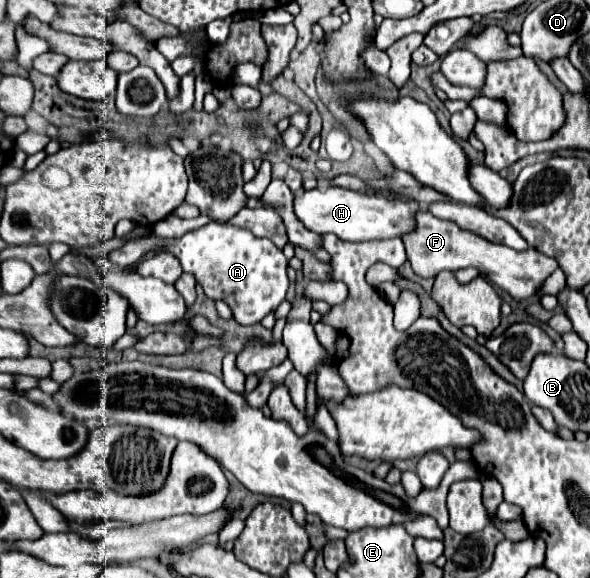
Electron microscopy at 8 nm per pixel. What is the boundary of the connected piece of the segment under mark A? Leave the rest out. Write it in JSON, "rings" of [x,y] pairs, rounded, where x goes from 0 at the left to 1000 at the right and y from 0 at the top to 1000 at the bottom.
{"rings":[[[358,384],[310,405],[307,412],[236,412],[212,419],[202,433],[188,436],[188,443],[195,457],[232,457],[246,439],[273,433],[293,439],[307,453],[310,471],[331,478],[351,516],[381,522],[395,536],[395,550],[412,564],[442,557],[486,512],[490,453],[480,443],[480,433],[473,433],[459,415],[436,412],[425,401],[392,388]]]}

